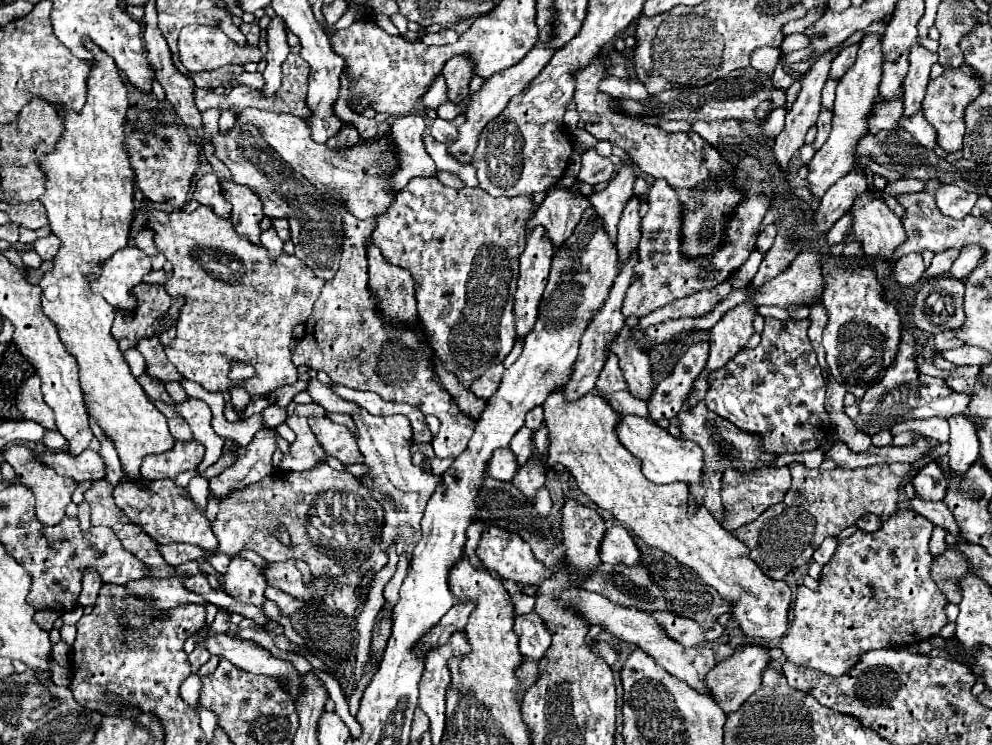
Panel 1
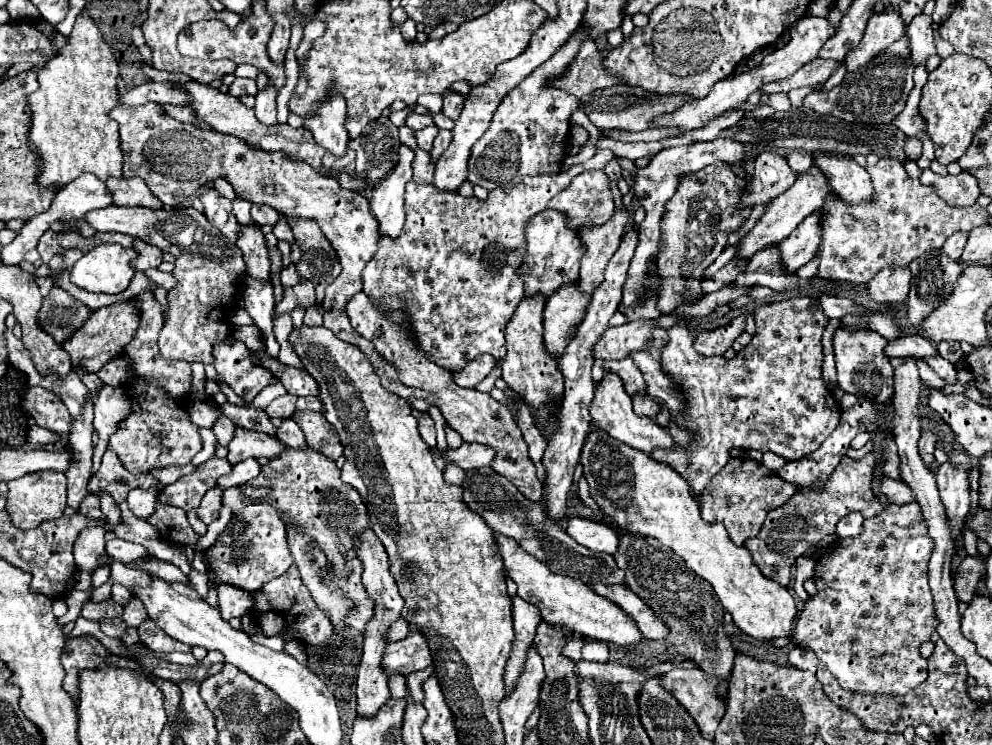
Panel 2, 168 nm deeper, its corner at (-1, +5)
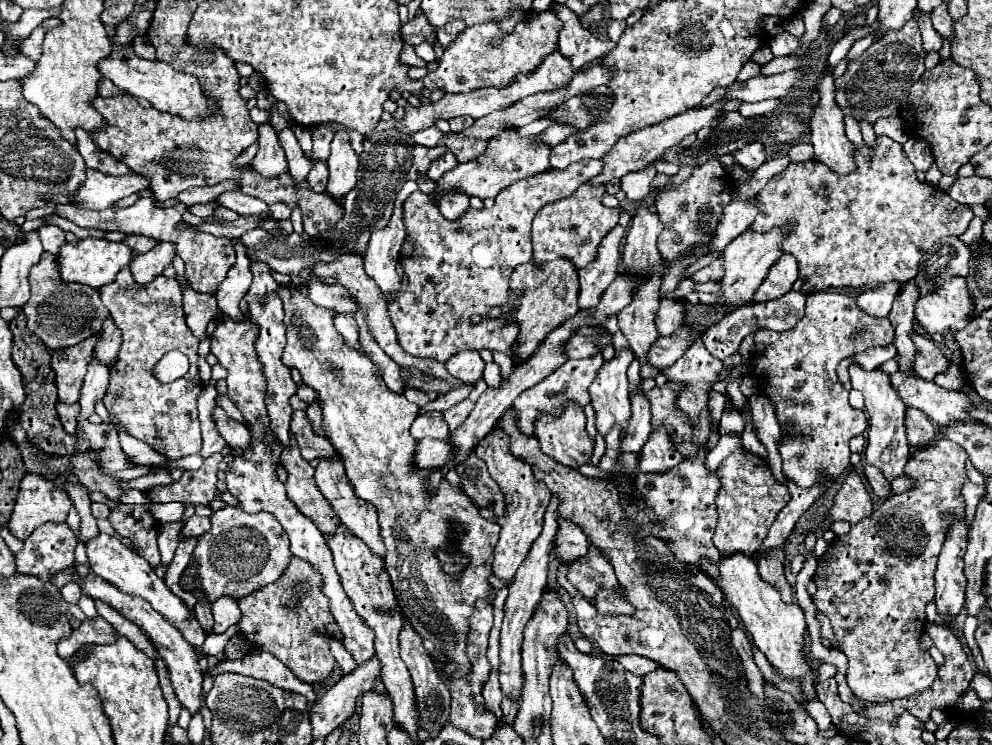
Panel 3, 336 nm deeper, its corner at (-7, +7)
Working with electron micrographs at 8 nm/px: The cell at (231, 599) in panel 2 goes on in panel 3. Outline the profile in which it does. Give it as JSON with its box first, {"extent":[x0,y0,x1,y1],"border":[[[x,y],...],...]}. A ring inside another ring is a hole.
{"extent":[213,596,241,634],"border":[[[221,596],[219,600],[213,602],[213,618],[215,618],[215,634],[225,632],[231,624],[237,624],[241,620],[241,610],[235,598],[231,596]]]}

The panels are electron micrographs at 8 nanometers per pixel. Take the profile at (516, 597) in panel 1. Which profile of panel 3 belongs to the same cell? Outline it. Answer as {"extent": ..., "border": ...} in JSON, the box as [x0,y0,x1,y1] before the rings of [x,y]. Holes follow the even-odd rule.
{"extent":[501,698,519,722],"border":[[[503,698],[503,702],[501,702],[501,710],[503,710],[503,720],[505,722],[513,722],[515,720],[515,716],[517,716],[517,708],[519,708],[519,704],[517,702],[513,702],[511,698]]]}

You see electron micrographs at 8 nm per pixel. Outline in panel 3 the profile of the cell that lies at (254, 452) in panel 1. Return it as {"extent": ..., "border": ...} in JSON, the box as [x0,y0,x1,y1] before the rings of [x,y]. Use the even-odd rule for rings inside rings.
{"extent":[181,516,211,538],"border":[[[193,516],[187,520],[187,524],[181,530],[181,536],[195,536],[199,538],[203,532],[207,532],[211,528],[211,518],[203,518],[203,516]]]}

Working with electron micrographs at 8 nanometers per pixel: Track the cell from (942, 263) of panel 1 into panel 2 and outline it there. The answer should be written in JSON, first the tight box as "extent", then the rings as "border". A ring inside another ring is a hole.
{"extent":[943,232,969,260],"border":[[[957,232],[957,234],[951,234],[943,246],[943,252],[953,258],[953,260],[959,260],[961,258],[961,252],[965,248],[965,242],[967,242],[967,236],[969,232]]]}

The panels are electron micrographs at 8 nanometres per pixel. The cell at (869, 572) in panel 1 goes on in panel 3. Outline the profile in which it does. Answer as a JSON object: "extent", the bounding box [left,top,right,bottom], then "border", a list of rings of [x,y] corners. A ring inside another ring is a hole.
{"extent":[813,438,967,702],"border":[[[941,438],[937,440],[935,444],[929,444],[927,448],[923,450],[915,450],[905,466],[905,472],[911,472],[911,476],[915,476],[915,488],[903,492],[903,494],[895,494],[893,498],[885,500],[875,512],[873,516],[869,516],[867,520],[861,520],[859,524],[855,524],[851,528],[849,534],[845,536],[837,536],[832,543],[829,544],[827,550],[828,554],[819,558],[819,566],[817,566],[817,572],[813,576],[813,582],[817,584],[817,594],[813,596],[813,602],[815,606],[825,612],[831,620],[831,626],[833,626],[833,634],[835,634],[835,640],[837,640],[837,648],[847,656],[849,660],[849,668],[847,668],[847,684],[849,688],[853,690],[853,694],[861,700],[867,700],[867,702],[887,702],[887,700],[897,700],[897,698],[907,698],[911,694],[917,694],[917,692],[923,692],[927,688],[931,688],[931,684],[935,682],[937,678],[937,664],[933,662],[933,658],[921,650],[919,646],[919,640],[923,636],[923,630],[925,630],[925,606],[929,600],[933,600],[935,596],[935,568],[937,568],[937,558],[939,558],[939,548],[943,546],[943,536],[947,532],[947,522],[949,522],[949,516],[955,514],[955,516],[963,516],[965,512],[965,502],[963,502],[963,496],[961,496],[961,484],[967,482],[967,472],[965,472],[965,462],[967,462],[967,454],[963,452],[963,448],[959,448],[957,444],[951,444],[951,440],[947,438]]]}

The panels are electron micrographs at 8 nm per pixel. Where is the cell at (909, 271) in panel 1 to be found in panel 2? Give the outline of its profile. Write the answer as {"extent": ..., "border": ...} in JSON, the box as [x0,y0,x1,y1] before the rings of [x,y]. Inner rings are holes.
{"extent":[867,266,911,304],"border":[[[889,266],[867,284],[867,292],[877,304],[899,304],[909,294],[909,282],[911,272],[907,266]]]}

